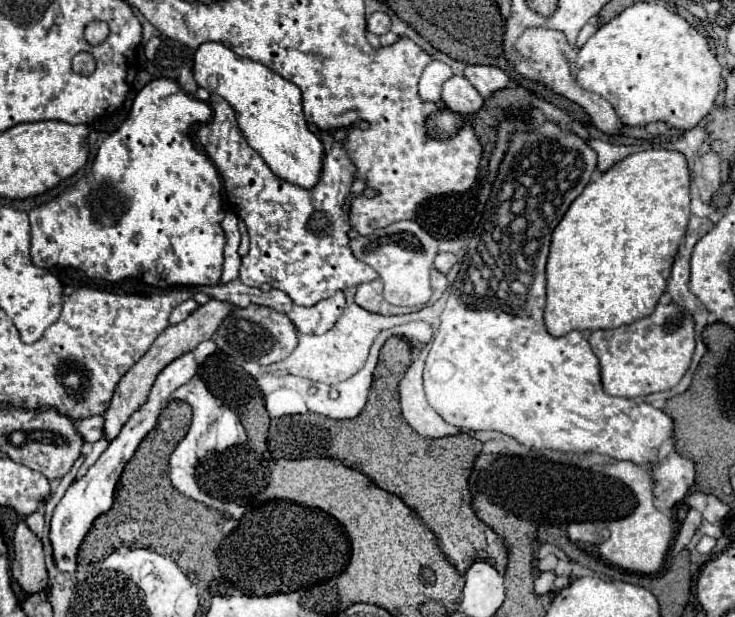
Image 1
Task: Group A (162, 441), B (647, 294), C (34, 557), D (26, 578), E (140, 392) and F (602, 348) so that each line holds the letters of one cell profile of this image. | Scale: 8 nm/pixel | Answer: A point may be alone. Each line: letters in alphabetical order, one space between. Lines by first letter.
A
B
C D
E
F

